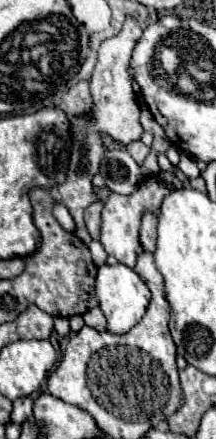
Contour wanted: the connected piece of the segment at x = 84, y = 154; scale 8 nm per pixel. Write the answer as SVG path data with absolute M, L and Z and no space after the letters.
M126 19L126 25L124 29L112 37L112 39L106 39L102 45L100 45L100 51L98 51L98 63L96 63L96 69L94 69L94 75L90 79L90 91L92 91L92 99L94 99L94 111L92 111L92 117L72 117L70 123L72 123L72 133L74 133L74 147L72 147L72 157L70 157L70 167L68 167L68 177L62 185L58 185L58 191L60 191L60 203L64 203L76 223L76 231L74 235L78 235L78 239L82 239L82 243L90 243L90 235L86 231L86 225L82 223L82 213L84 209L100 199L100 201L106 201L108 199L108 189L102 189L102 191L94 191L92 189L92 177L98 173L98 165L102 161L102 155L104 155L104 149L102 149L102 143L100 143L100 137L102 135L110 135L112 139L120 141L122 145L126 143L132 143L136 139L142 137L144 129L140 125L140 107L136 103L136 95L132 91L132 79L128 75L128 65L130 65L130 57L132 57L132 51L138 43L142 35L142 27L136 19Z

